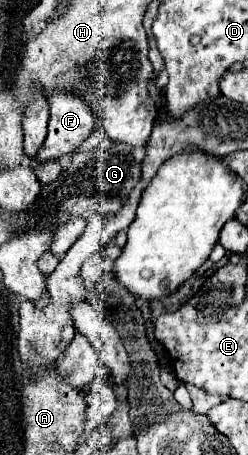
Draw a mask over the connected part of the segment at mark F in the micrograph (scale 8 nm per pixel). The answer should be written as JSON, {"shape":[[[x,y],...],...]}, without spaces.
{"shape":[[[52,94],[50,102],[50,124],[48,124],[48,136],[42,144],[36,162],[48,162],[56,156],[72,154],[76,146],[80,146],[86,136],[90,136],[96,114],[90,110],[90,106],[72,94]]]}

